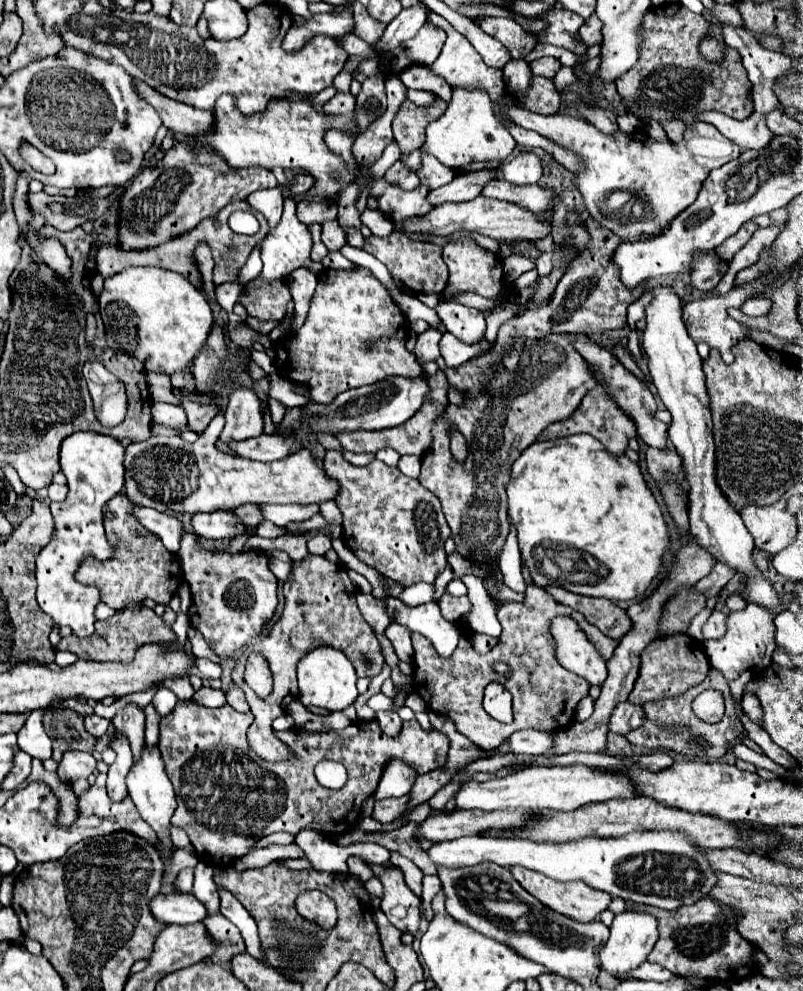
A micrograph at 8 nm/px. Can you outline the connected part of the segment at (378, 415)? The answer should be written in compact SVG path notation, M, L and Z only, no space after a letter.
M421 372L417 378L385 378L383 382L363 386L357 390L343 392L335 398L333 404L323 406L323 404L307 404L303 408L287 408L287 414L283 418L281 430L291 430L297 440L307 444L303 434L313 434L313 432L325 432L325 434L335 434L341 430L383 430L383 428L393 428L403 422L407 422L423 404L423 398L427 396L429 384L427 384L427 374Z

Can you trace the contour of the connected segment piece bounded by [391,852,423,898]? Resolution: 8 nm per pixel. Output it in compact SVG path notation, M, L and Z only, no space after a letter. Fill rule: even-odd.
M391 852L391 864L395 864L397 868L403 870L405 874L405 884L411 888L411 892L421 898L421 880L423 880L423 872L405 856L401 856L399 852Z

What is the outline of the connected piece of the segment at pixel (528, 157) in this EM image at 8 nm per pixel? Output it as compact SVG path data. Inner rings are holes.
M519 152L513 160L501 166L501 172L503 172L503 178L511 184L517 184L517 186L535 184L543 174L541 158L533 152Z

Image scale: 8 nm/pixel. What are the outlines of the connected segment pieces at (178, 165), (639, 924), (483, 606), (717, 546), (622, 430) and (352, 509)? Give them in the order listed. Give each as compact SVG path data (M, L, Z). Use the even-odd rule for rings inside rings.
M175 142L165 152L163 160L175 160L175 168L151 166L141 170L121 198L119 240L125 250L159 246L193 230L203 218L215 216L225 204L245 200L255 190L277 186L275 176L267 168L247 166L243 170L233 170L233 166L225 166L219 154L207 154L207 150L195 154L195 150L183 146L183 142Z
M625 910L625 912L617 914L613 924L609 926L609 930L611 930L611 936L599 954L601 968L605 968L609 974L623 974L623 972L637 968L639 964L643 964L659 936L655 916L647 914L647 912L635 912L635 910Z
M470 574L462 576L461 580L467 586L467 598L471 602L469 612L463 616L465 626L471 632L479 632L479 634L501 634L501 624L497 620L497 608L493 600L489 598L489 592L483 586L481 578Z
M665 284L655 286L653 300L645 306L647 328L643 330L641 346L647 356L647 366L651 374L651 382L657 388L667 410L673 414L673 422L669 426L669 440L677 448L683 458L683 466L687 470L689 490L689 520L691 534L697 536L699 544L707 548L719 562L735 568L745 578L745 596L749 602L765 606L769 612L777 614L783 608L783 602L777 598L775 588L765 580L765 576L753 564L753 538L745 528L741 516L727 502L723 492L715 482L715 442L711 434L711 412L707 404L707 388L705 374L701 370L701 356L697 354L695 342L687 336L685 322L681 318L681 298L679 294Z
M593 388L585 398L583 402L577 406L575 414L571 414L571 418L563 420L563 422L555 422L551 426L547 426L547 430L543 430L541 434L541 440L555 440L555 438L565 438L565 436L571 436L571 434L591 434L593 438L597 438L609 452L613 454L623 454L625 448L627 448L627 440L629 436L635 438L635 424L631 422L631 418L627 414L623 414L619 410L619 406L611 400L607 400L607 394L603 394L605 390L599 388Z
M327 450L323 466L341 486L337 506L343 512L345 546L351 548L361 562L401 586L411 586L415 582L433 584L447 568L443 544L451 536L439 500L415 478L409 478L379 460L373 460L367 466L353 466L339 450Z

